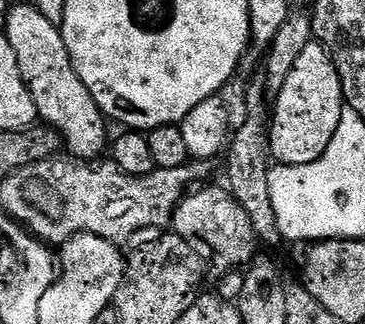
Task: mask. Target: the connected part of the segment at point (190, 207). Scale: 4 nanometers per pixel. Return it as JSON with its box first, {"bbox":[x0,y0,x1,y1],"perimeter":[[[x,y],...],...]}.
{"bbox":[171,187,257,273],"perimeter":[[[204,187],[192,189],[185,194],[172,214],[171,230],[182,241],[196,248],[196,254],[206,257],[217,267],[220,273],[243,268],[257,258],[256,230],[250,225],[250,217],[246,217],[246,209],[235,199],[231,191],[220,187]]]}

